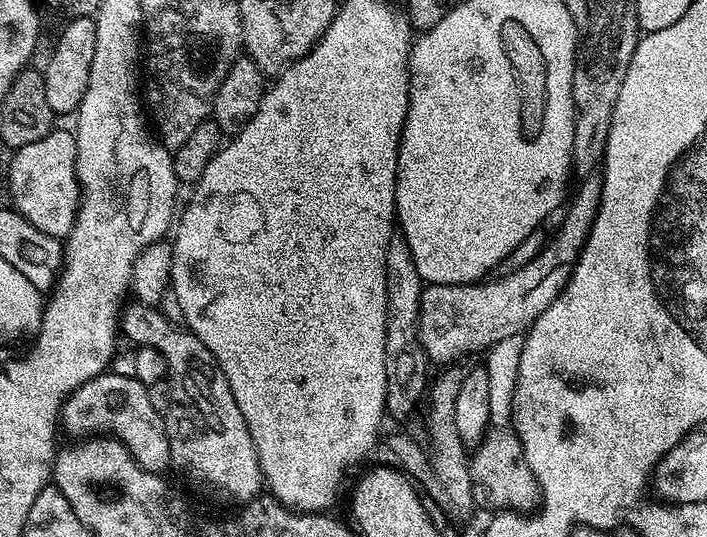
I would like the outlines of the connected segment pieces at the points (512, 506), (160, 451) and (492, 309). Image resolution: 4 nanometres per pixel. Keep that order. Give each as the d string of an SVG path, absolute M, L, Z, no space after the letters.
M489 427L473 452L468 461L468 469L472 483L472 502L477 509L519 510L528 514L539 505L540 483L524 461L524 447L511 427Z
M105 370L101 376L90 378L82 386L75 388L60 406L59 423L72 438L87 438L97 434L107 434L121 440L131 454L148 472L167 473L172 464L168 431L164 416L154 410L150 402L148 385L138 382L135 376Z
M600 174L583 177L579 181L580 186L576 190L576 197L567 205L568 213L560 224L560 233L553 240L549 239L544 244L541 252L512 274L505 277L488 278L483 282L474 284L428 284L420 295L420 309L418 310L418 330L416 337L419 338L424 353L429 361L440 363L440 366L448 366L459 356L467 352L480 352L492 347L492 345L508 340L512 336L520 336L527 333L532 323L558 298L558 294L568 285L568 279L572 277L572 268L578 262L578 258L584 249L586 238L594 226L594 218L598 214L598 206L602 198L602 186L604 177Z

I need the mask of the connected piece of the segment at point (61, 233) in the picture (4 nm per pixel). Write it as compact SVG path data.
M57 127L46 138L38 142L30 142L30 146L22 146L11 153L12 161L8 164L8 192L12 195L11 207L26 222L30 222L42 234L50 234L57 238L67 237L74 226L76 215L80 209L80 179L76 173L76 137L71 131Z

